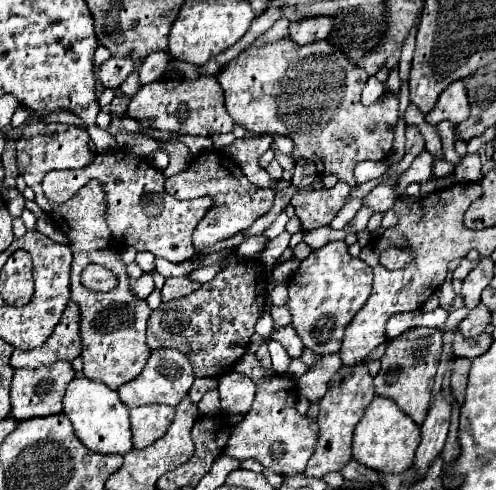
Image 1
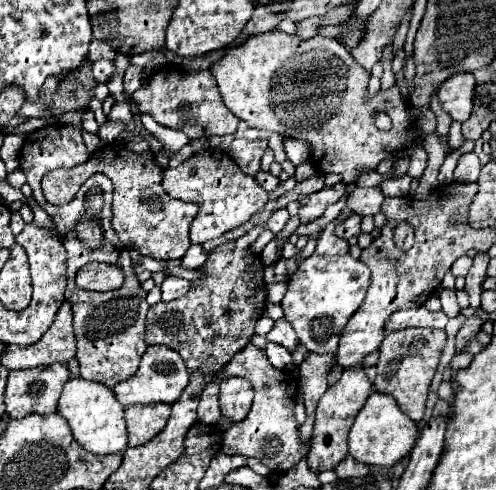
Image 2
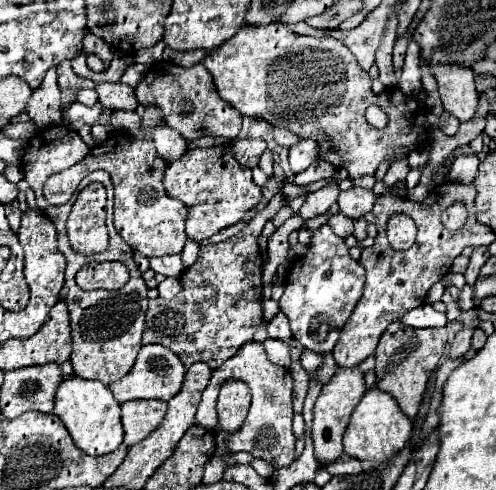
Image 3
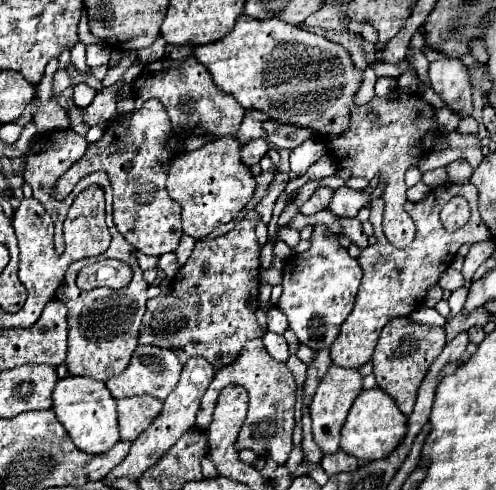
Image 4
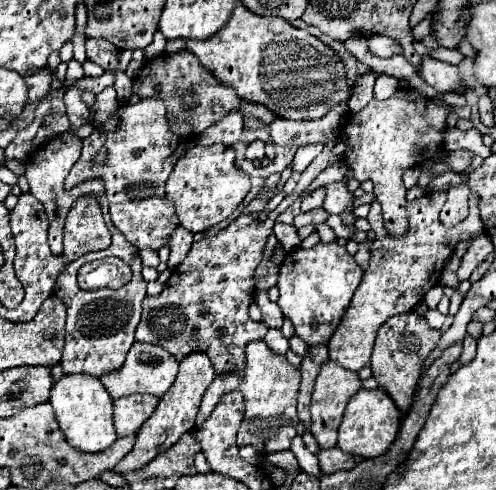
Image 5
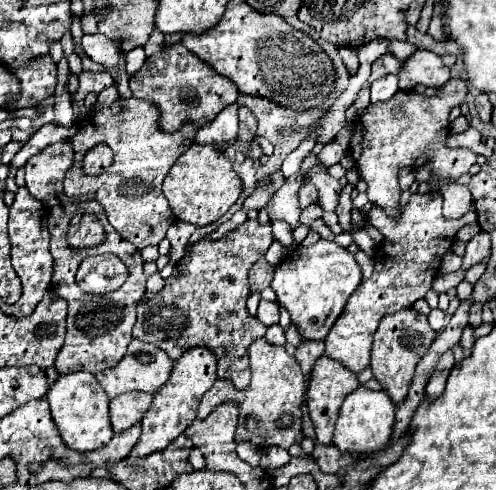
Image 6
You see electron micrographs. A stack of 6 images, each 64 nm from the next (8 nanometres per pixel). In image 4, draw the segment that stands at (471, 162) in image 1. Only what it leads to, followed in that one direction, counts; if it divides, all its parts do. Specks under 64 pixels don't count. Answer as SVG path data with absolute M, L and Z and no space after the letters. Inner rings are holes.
M456 160L456 162L446 166L446 172L448 172L450 182L454 182L454 184L468 184L470 174L472 174L472 166L466 160Z

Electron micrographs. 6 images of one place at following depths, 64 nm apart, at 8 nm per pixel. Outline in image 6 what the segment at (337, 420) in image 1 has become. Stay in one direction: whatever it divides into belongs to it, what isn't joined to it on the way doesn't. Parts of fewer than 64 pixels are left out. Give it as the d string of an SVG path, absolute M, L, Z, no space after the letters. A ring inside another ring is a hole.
M320 356L312 368L310 374L310 382L308 382L308 392L306 392L306 402L308 402L308 412L310 418L314 422L316 428L316 438L322 444L330 444L332 442L332 432L334 432L334 422L340 410L340 404L344 400L344 396L348 396L348 392L358 388L358 378L354 372L350 372L346 366L342 366L340 362L328 358L328 356Z

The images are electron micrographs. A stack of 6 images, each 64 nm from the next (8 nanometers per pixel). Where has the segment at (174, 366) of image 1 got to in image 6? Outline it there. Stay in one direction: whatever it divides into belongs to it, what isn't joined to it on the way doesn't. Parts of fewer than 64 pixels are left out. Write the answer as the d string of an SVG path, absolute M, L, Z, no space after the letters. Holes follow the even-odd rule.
M132 340L124 358L114 366L114 368L108 368L108 370L102 370L102 372L96 372L96 380L102 384L104 392L108 396L118 396L118 394L124 394L124 392L132 392L132 390L142 390L142 392L156 392L156 388L160 388L160 384L164 384L164 380L168 380L170 376L170 370L172 370L172 360L168 358L168 354L164 354L160 348L152 346L152 344L146 344L142 340Z

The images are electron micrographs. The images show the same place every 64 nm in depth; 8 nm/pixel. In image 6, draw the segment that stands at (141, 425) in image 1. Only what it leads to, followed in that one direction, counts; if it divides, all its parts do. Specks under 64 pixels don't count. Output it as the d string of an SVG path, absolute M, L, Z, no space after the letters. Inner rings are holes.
M126 392L110 400L110 420L112 430L122 432L142 420L148 404L152 402L152 394L146 392Z

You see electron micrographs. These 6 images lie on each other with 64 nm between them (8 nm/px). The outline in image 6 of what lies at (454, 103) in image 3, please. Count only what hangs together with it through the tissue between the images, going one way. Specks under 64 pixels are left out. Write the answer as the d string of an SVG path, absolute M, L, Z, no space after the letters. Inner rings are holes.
M418 48L412 56L402 60L398 80L402 90L412 90L418 84L436 88L450 80L450 68L442 64L442 58L438 54Z

